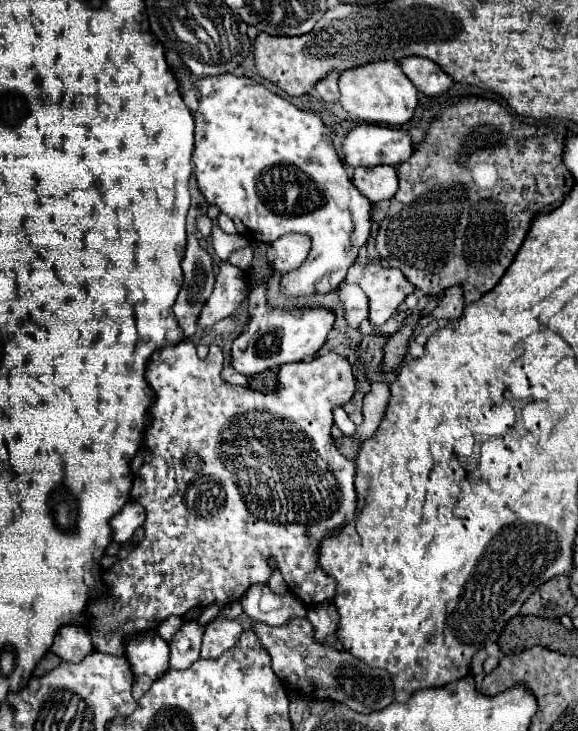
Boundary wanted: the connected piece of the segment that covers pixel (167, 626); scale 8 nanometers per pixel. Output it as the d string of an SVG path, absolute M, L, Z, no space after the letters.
M168 616L160 626L158 626L158 632L162 638L166 638L170 642L170 638L176 634L176 630L184 624L184 616Z

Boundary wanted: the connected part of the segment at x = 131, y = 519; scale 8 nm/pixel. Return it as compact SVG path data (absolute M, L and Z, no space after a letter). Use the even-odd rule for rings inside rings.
M128 502L112 520L112 528L114 528L114 540L116 542L126 542L136 528L140 528L146 520L144 508L138 502Z

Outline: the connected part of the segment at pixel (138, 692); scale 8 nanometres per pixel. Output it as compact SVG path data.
M146 675L136 676L133 683L132 694L139 700L150 688L153 681Z

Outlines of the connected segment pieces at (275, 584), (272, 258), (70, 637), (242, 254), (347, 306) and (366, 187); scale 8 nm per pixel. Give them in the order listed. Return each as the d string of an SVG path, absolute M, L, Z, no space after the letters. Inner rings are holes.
M276 566L272 568L272 576L270 576L270 580L268 580L268 588L270 588L272 592L276 592L276 594L284 594L284 592L286 592L286 582L282 580L282 574L278 572Z
M286 234L268 244L268 264L272 270L290 272L298 268L310 252L310 238L302 234Z
M66 626L56 634L50 650L66 662L80 662L90 652L94 652L94 644L90 632L84 626Z
M248 244L248 246L240 248L240 250L234 250L230 254L228 262L234 264L234 266L238 266L238 268L242 268L242 270L246 270L246 266L252 262L252 252L254 252L254 248L252 248L252 244Z
M344 282L338 290L340 294L340 306L344 310L344 320L350 328L358 328L362 320L368 318L368 298L366 294L356 286Z
M374 166L374 168L354 168L352 172L354 186L370 200L380 202L388 200L398 190L396 170L392 166Z

